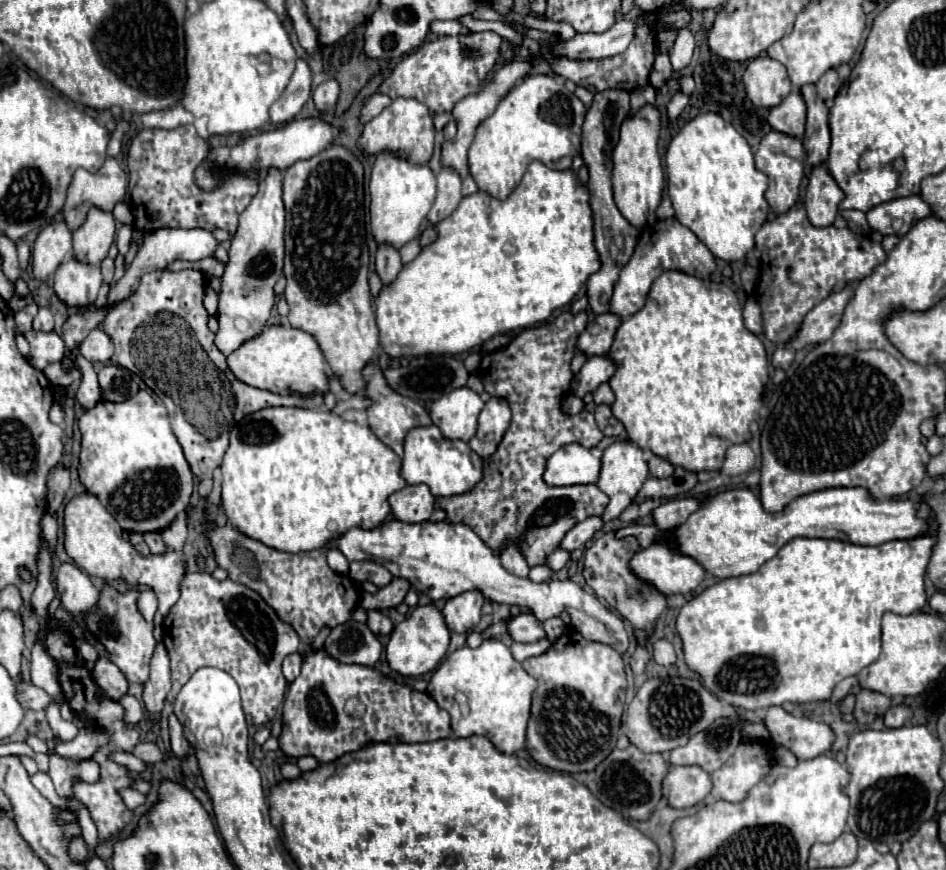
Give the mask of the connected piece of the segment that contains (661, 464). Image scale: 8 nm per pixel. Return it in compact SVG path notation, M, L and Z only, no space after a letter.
M656 455L648 461L648 467L650 467L650 473L652 473L654 477L670 477L670 475L674 473L674 465L668 463L668 461L662 459L662 457L656 457Z

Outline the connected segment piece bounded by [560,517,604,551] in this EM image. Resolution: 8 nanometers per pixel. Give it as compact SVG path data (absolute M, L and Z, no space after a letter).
M588 517L582 523L576 523L576 527L572 527L572 531L568 531L568 535L562 539L560 547L566 551L574 551L586 545L586 541L590 541L600 529L604 527L602 517Z

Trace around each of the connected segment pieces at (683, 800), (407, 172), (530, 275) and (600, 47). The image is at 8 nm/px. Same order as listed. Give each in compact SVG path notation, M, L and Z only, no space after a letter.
M670 767L662 781L662 795L674 809L694 807L710 793L710 789L710 775L700 767Z
M380 153L376 155L372 175L370 175L370 225L372 225L372 235L378 245L388 243L390 247L402 249L406 243L414 241L420 233L420 225L430 211L436 195L436 177L430 171L428 165L412 165L402 157L396 157L392 153Z
M532 161L520 181L520 185L514 189L514 193L506 199L506 201L498 201L488 197L488 193L474 193L468 195L460 201L458 209L444 219L442 223L438 223L438 239L424 247L420 251L420 255L408 263L396 283L392 283L390 287L384 287L376 299L376 321L378 321L378 313L380 313L380 343L384 347L384 351L390 357L400 357L400 355L440 355L440 353L464 353L472 347L482 345L482 341L492 339L494 335L502 335L502 333L510 333L510 331L520 331L526 327L532 327L536 323L546 321L556 309L568 305L570 301L574 301L574 297L578 295L578 291L582 289L582 285L586 283L586 279L596 273L600 269L600 255L594 247L594 213L590 207L590 189L588 185L580 183L578 179L578 171L564 169L564 171L554 171L548 169L544 163L540 161Z
M632 9L626 17L616 17L614 27L604 33L576 33L570 41L556 41L552 49L556 55L568 55L570 59L602 59L622 53L632 41L636 25L642 23L646 11Z

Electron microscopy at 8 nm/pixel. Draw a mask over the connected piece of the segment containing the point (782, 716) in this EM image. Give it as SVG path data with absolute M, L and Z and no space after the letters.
M768 707L762 721L772 741L790 749L798 759L814 759L828 753L836 739L830 725L808 717L796 717L782 707Z

